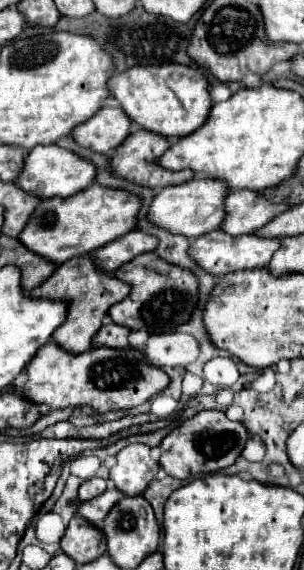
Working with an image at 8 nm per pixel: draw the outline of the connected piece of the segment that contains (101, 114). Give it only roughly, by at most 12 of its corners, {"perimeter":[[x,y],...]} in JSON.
{"perimeter":[[100,108],[70,138],[84,148],[112,154],[130,134],[120,108]]}

